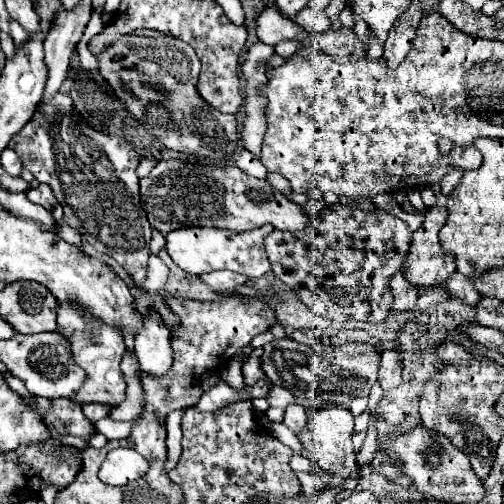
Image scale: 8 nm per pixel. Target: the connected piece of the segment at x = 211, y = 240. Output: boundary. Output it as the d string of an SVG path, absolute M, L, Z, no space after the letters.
M262 226L252 232L232 232L220 228L180 228L166 234L166 248L170 258L190 274L204 274L212 270L232 270L246 278L258 278L270 272L268 256L264 254L264 238L272 232L272 226Z

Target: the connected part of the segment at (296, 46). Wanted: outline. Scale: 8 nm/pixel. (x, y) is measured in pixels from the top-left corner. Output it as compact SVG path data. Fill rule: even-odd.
M284 40L284 42L278 42L278 44L274 46L276 54L280 54L280 56L284 56L284 58L288 58L288 56L292 56L294 52L304 50L304 48L306 48L306 46L302 46L300 42L292 42L292 40Z

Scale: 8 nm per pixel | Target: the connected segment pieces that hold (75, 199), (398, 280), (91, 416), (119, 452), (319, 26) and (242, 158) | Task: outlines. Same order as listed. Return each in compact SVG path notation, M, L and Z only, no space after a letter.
M56 94L54 100L44 102L40 106L40 112L34 114L32 122L28 122L24 126L24 130L20 130L20 134L16 134L16 138L10 140L8 144L22 160L22 166L26 170L30 170L34 174L34 178L38 182L50 184L58 202L64 208L64 218L62 222L66 222L68 226L76 228L78 232L86 234L86 240L98 250L104 252L108 256L112 256L132 278L134 286L132 286L132 296L134 296L134 306L142 316L150 316L152 310L156 310L162 318L162 322L170 328L170 330L178 330L180 328L180 318L176 314L172 314L172 310L166 304L166 294L158 294L158 292L142 292L142 284L148 272L148 258L150 258L150 224L146 220L146 214L142 210L140 204L140 192L138 192L138 176L136 176L136 166L140 162L140 156L128 146L128 142L120 136L112 136L106 132L96 132L92 130L74 110L72 100L66 94Z
M402 270L392 276L390 288L392 288L392 296L394 296L392 308L396 308L396 310L408 310L408 308L416 306L418 288L412 286L412 282L408 282L408 278L404 276Z
M88 403L82 406L84 415L95 424L101 418L109 415L110 409L100 403Z
M116 448L108 452L98 476L104 484L122 486L144 476L148 470L150 464L142 454L138 454L132 448Z
M308 6L304 10L300 10L294 20L304 30L308 30L312 34L320 34L320 32L324 32L324 30L330 28L330 20L328 20L326 12L320 12L320 10L314 10L314 8L308 8Z
M242 150L242 152L238 154L236 166L238 166L242 172L252 174L252 176L256 176L256 178L264 178L264 176L266 176L266 168L262 166L262 162L260 162L252 152L248 152L248 150Z

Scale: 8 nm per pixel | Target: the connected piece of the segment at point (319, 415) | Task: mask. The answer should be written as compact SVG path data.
M328 404L320 410L316 410L310 418L304 430L296 432L296 436L302 440L302 454L312 460L316 466L320 466L322 470L332 470L334 474L338 474L340 463L355 463L357 458L354 456L354 448L352 448L352 440L350 440L350 432L354 428L354 418L350 414L350 410L346 406L340 404Z

